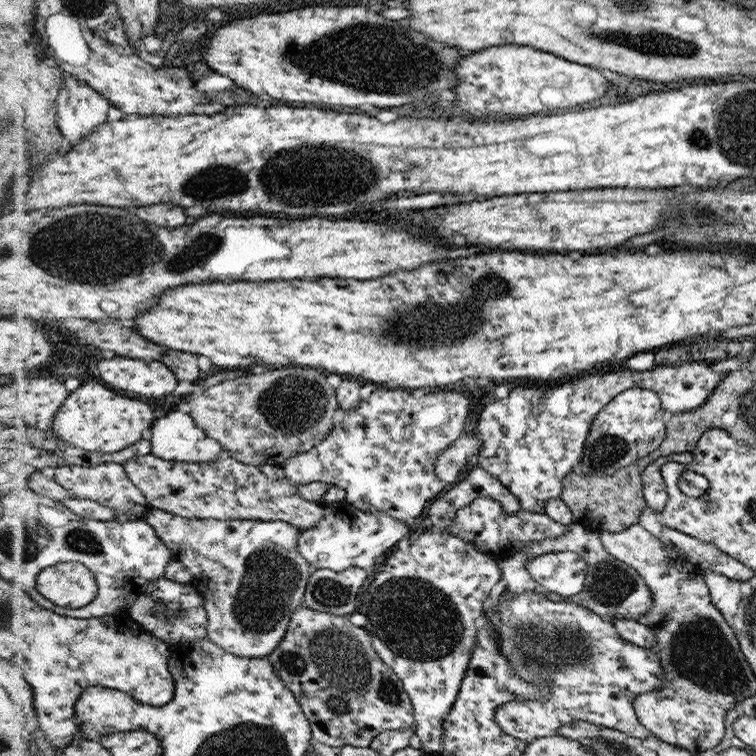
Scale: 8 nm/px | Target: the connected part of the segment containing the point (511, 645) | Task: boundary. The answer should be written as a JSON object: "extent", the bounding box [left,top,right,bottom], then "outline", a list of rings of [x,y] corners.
{"extent":[484,591,667,742],"outline":[[[526,591],[513,597],[502,593],[498,604],[486,611],[484,621],[491,622],[500,633],[498,647],[504,658],[517,670],[527,682],[547,684],[550,696],[528,702],[510,702],[498,706],[496,721],[506,734],[520,741],[532,742],[542,737],[557,734],[559,728],[574,721],[588,721],[600,726],[624,731],[634,738],[648,738],[649,730],[641,723],[634,710],[633,702],[642,694],[658,691],[667,683],[658,655],[650,649],[644,649],[627,642],[618,635],[617,628],[610,619],[605,619],[588,607],[570,601],[552,601],[546,595],[535,591]]]}

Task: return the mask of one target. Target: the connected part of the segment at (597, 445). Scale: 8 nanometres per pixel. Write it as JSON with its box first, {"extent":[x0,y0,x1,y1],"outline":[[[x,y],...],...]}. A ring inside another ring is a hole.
{"extent":[577,388,668,477],"outline":[[[633,388],[618,394],[597,414],[586,439],[586,458],[582,458],[577,471],[610,477],[619,468],[633,465],[654,450],[659,451],[668,435],[668,415],[656,391]]]}

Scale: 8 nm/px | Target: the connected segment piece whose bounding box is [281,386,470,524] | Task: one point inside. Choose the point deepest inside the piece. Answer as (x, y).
(383, 452)

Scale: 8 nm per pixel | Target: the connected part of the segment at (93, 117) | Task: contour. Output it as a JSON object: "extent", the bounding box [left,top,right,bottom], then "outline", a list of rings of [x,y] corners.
{"extent":[57,71,112,148],"outline":[[[66,71],[65,85],[57,107],[59,126],[72,148],[78,147],[92,133],[107,124],[112,105],[94,87]]]}

